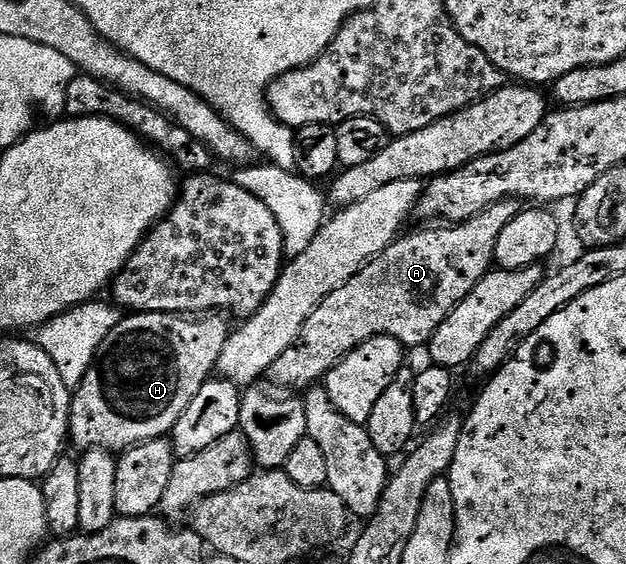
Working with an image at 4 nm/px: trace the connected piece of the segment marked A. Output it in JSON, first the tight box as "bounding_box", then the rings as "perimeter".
{"bounding_box":[266,199,524,391],"perimeter":[[[519,199],[498,201],[485,211],[473,215],[468,221],[423,227],[427,229],[400,236],[386,251],[378,253],[366,267],[357,271],[353,279],[337,287],[337,291],[333,291],[333,295],[325,298],[317,311],[313,311],[313,315],[305,319],[301,335],[297,335],[293,347],[284,351],[277,358],[277,363],[267,369],[266,380],[283,391],[306,391],[318,386],[326,378],[328,371],[337,367],[337,363],[341,363],[345,355],[349,355],[349,351],[381,335],[390,335],[405,347],[426,346],[433,331],[437,331],[437,327],[445,323],[445,315],[449,315],[449,311],[453,311],[453,307],[461,303],[461,299],[465,299],[465,295],[469,295],[469,291],[473,291],[477,283],[481,283],[485,274],[491,272],[495,265],[495,248],[497,239],[501,239],[501,231],[505,231],[505,226],[513,223],[515,216],[522,213],[524,208],[524,202]]]}

